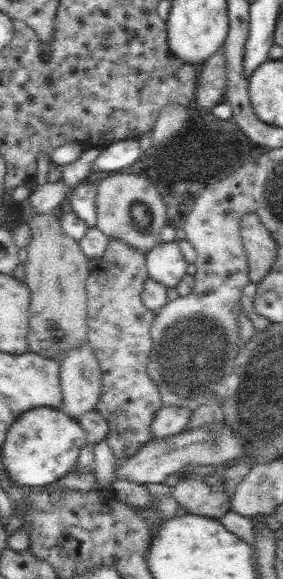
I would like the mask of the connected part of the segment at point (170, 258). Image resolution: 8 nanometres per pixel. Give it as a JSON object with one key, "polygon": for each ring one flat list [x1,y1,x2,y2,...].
{"polygon":[[178,241,170,243,157,243,153,249,146,254,146,266,148,275,157,282,165,284,165,287,177,287,181,278,187,275,188,261,183,257]]}

